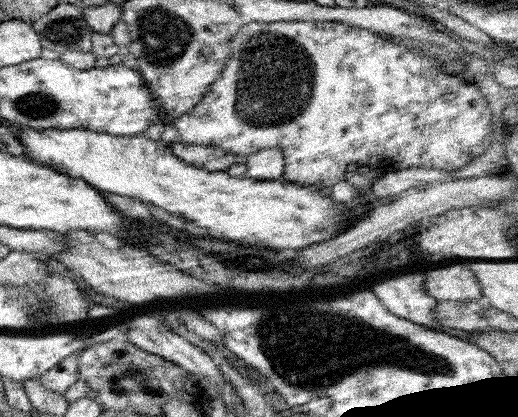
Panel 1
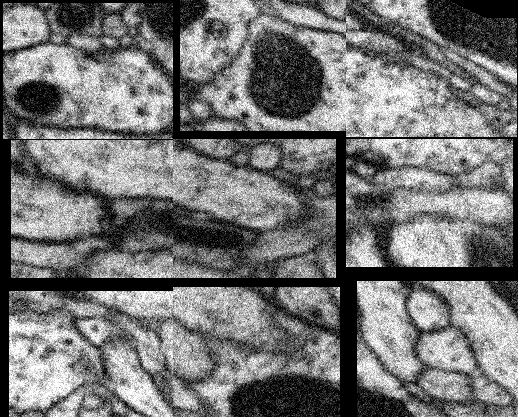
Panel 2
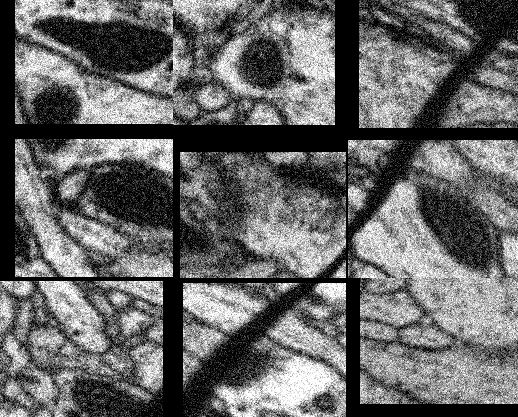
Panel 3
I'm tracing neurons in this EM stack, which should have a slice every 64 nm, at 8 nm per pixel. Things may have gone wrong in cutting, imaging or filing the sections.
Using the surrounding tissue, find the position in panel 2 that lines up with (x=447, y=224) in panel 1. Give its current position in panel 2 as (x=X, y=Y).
(x=424, y=236)

